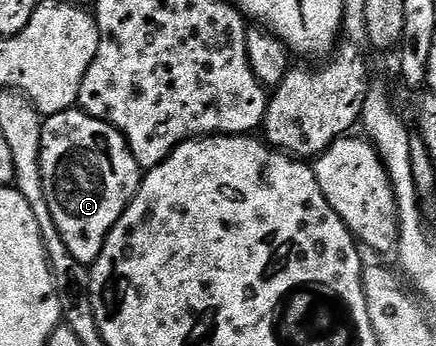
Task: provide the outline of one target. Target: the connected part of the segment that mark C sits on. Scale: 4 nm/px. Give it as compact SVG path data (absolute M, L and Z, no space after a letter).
M81 108L51 114L42 123L40 168L44 176L44 196L48 196L52 220L56 220L56 228L60 236L64 236L64 244L68 244L68 252L72 252L76 260L94 263L104 248L110 230L120 220L131 200L137 196L144 177L136 156L132 156L126 135L121 134L111 122L85 114Z

